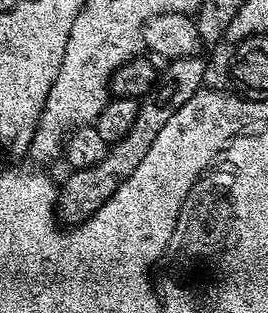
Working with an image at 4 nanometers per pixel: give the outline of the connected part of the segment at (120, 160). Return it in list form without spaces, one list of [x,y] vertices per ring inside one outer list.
[[[192,56],[189,58],[173,58],[166,63],[167,67],[162,67],[159,75],[159,81],[154,90],[149,91],[145,97],[138,99],[139,111],[133,120],[133,128],[121,136],[121,140],[110,143],[107,155],[105,155],[97,164],[86,166],[80,170],[72,169],[71,175],[64,182],[61,182],[59,190],[59,201],[57,203],[57,217],[63,224],[78,224],[85,221],[145,160],[149,148],[153,148],[153,140],[157,140],[157,132],[165,128],[169,116],[177,112],[193,95],[201,89],[204,89],[205,79],[207,77],[207,63],[202,57]]]

